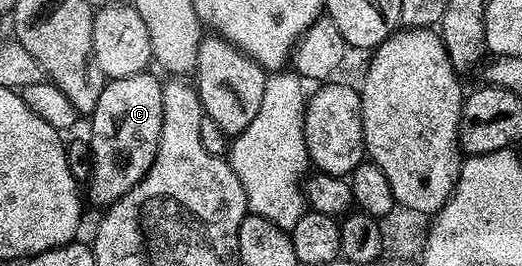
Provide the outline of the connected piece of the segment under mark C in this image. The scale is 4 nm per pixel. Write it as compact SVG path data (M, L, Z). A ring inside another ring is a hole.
M145 70L126 78L108 80L98 98L98 106L90 114L92 189L86 192L86 196L101 206L121 200L150 170L156 157L162 134L164 89L161 81L156 81L150 73Z

